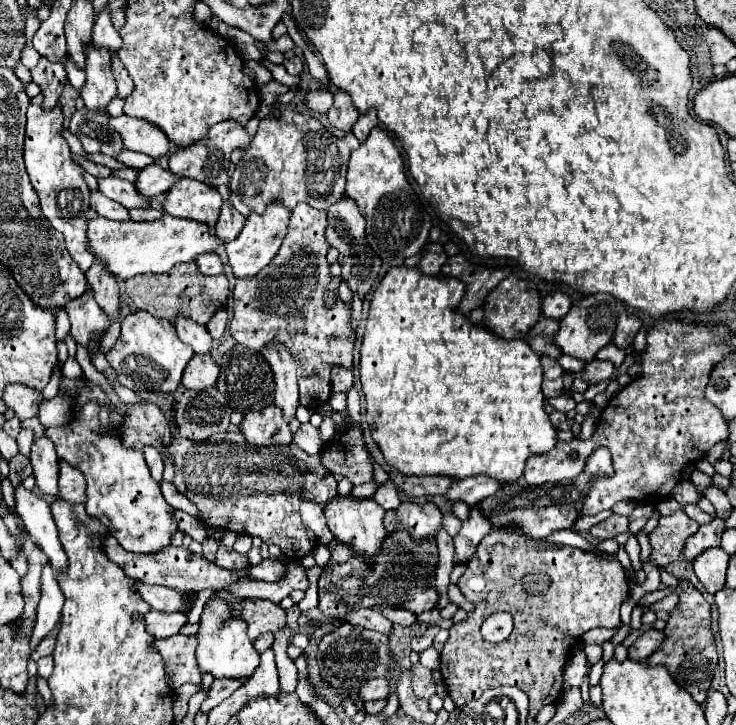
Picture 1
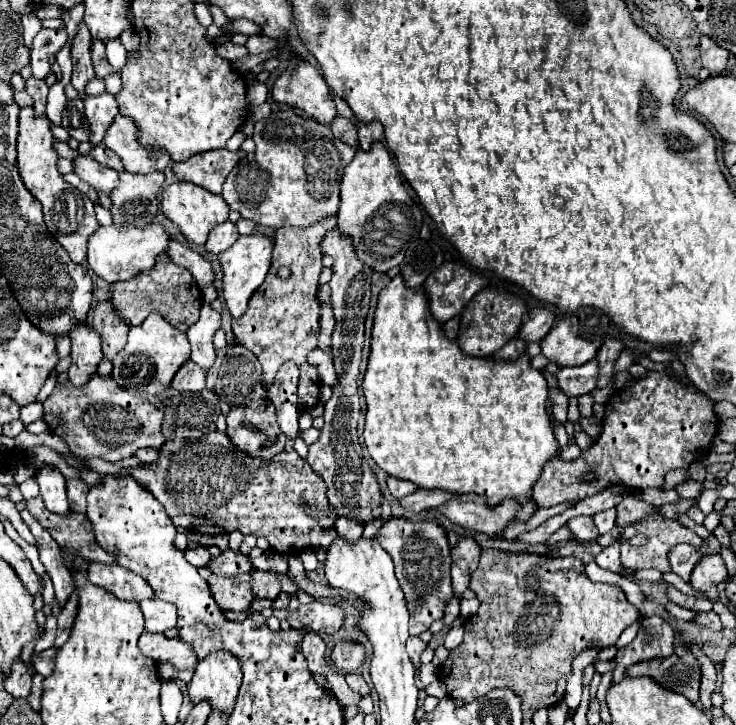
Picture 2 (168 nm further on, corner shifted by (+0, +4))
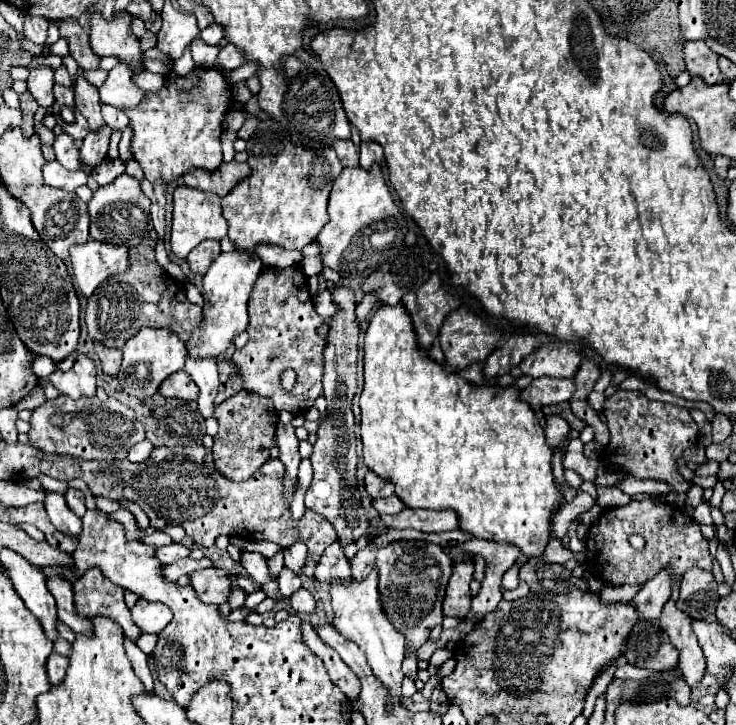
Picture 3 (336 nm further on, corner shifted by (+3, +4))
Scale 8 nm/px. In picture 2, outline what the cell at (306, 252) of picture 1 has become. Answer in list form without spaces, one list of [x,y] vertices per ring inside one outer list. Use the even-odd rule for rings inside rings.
[[[336,217],[322,219],[308,229],[278,229],[276,243],[272,251],[272,265],[266,275],[266,281],[252,295],[248,303],[248,311],[244,317],[232,321],[234,337],[250,349],[258,361],[262,363],[264,389],[274,381],[274,373],[280,369],[284,361],[294,361],[300,369],[300,385],[298,385],[298,401],[302,409],[312,409],[320,397],[320,379],[316,367],[306,363],[306,355],[316,349],[318,333],[320,333],[320,303],[318,303],[318,277],[322,271],[322,251],[320,241],[324,235],[336,227]],[[280,265],[290,267],[290,279],[282,281],[276,277]]]

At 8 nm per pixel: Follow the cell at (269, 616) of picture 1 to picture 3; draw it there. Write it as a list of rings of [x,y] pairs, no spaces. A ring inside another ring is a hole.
[[[203,569],[191,573],[191,585],[197,591],[197,597],[211,605],[227,603],[233,591],[231,577],[221,569]]]

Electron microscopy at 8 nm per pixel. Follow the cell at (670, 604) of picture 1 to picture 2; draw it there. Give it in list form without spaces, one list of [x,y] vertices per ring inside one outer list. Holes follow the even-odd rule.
[[[666,603],[666,609],[668,609],[668,613],[672,615],[672,617],[676,617],[676,619],[682,619],[682,621],[694,621],[696,619],[696,613],[694,611],[690,611],[690,609],[684,609],[684,607],[680,607],[680,605],[676,605],[676,603]]]

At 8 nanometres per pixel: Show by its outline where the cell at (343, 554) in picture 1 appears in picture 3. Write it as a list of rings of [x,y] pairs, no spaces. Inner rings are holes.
[[[231,575],[231,579],[233,579],[233,595],[229,597],[229,605],[231,605],[231,609],[239,609],[239,607],[243,607],[247,595],[245,595],[243,589],[237,587],[237,583],[235,583],[235,575]]]

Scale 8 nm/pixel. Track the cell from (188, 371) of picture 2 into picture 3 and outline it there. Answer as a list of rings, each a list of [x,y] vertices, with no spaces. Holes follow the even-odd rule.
[[[177,371],[177,375],[169,375],[169,379],[161,383],[159,393],[165,397],[195,401],[199,397],[199,387],[193,383],[193,379],[185,371]]]

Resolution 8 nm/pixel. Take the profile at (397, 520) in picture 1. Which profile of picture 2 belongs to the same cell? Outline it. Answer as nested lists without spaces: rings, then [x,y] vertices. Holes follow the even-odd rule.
[[[390,519],[378,531],[376,537],[394,561],[396,579],[404,591],[410,611],[410,635],[420,635],[422,631],[428,631],[434,621],[440,621],[444,617],[444,607],[452,599],[450,587],[452,561],[446,531],[438,521],[412,523],[408,519]]]

